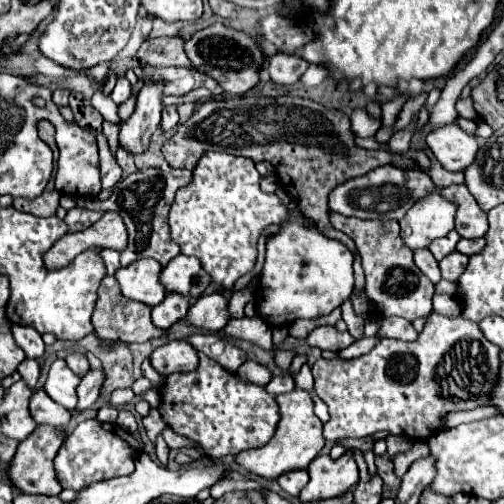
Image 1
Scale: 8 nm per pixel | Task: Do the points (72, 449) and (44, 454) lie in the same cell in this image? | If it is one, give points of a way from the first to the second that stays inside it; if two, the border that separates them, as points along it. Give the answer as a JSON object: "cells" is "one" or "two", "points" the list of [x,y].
{"cells":"two","points":[[63,490],[58,481],[53,462],[64,442]]}

